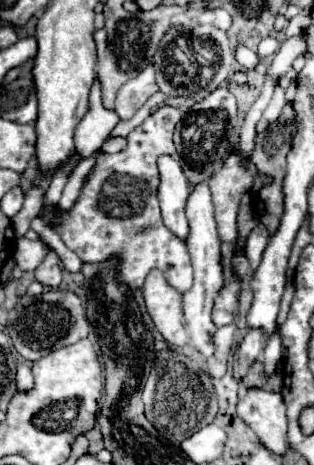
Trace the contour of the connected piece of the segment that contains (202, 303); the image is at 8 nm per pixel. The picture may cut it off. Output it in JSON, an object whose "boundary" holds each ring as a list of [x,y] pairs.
{"boundary":[[[197,183],[197,187],[191,187],[187,207],[185,207],[187,219],[189,219],[189,237],[187,237],[187,249],[191,255],[191,263],[195,269],[195,281],[193,287],[183,295],[183,309],[185,309],[185,319],[189,325],[191,341],[197,347],[197,351],[203,357],[213,355],[213,335],[217,327],[211,321],[211,309],[213,309],[213,299],[223,287],[223,271],[221,271],[221,253],[219,253],[219,237],[215,231],[215,215],[213,215],[213,201],[211,201],[211,191],[207,183]]]}

